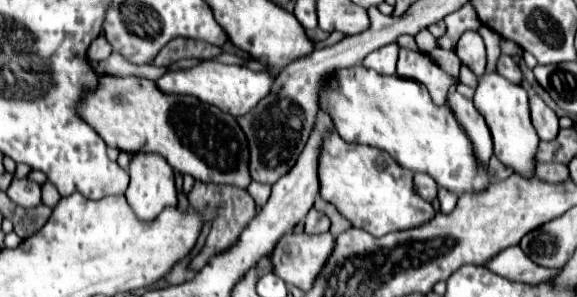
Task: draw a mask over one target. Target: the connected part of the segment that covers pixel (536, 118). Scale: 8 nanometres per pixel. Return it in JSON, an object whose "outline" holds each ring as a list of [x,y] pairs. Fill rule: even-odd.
{"outline":[[[530,97],[532,125],[542,141],[552,141],[558,135],[558,115],[538,97]]]}

